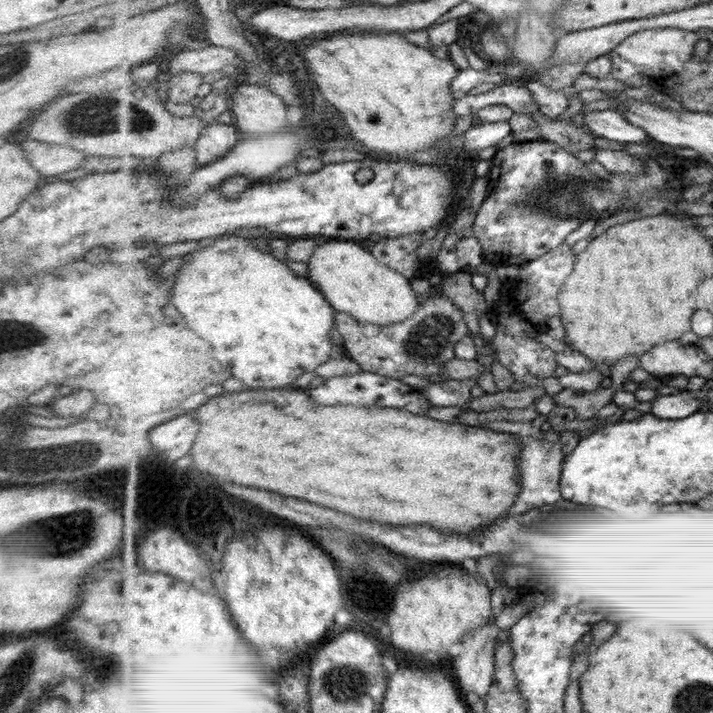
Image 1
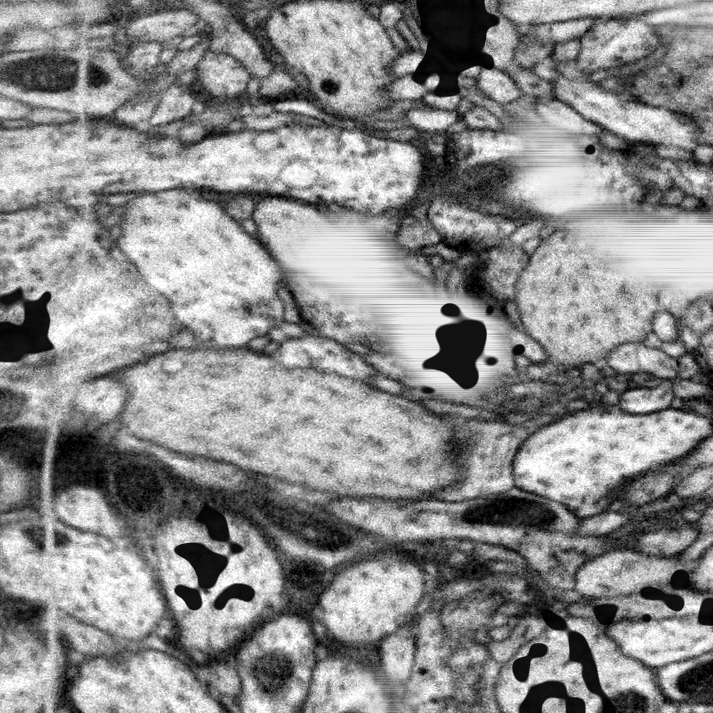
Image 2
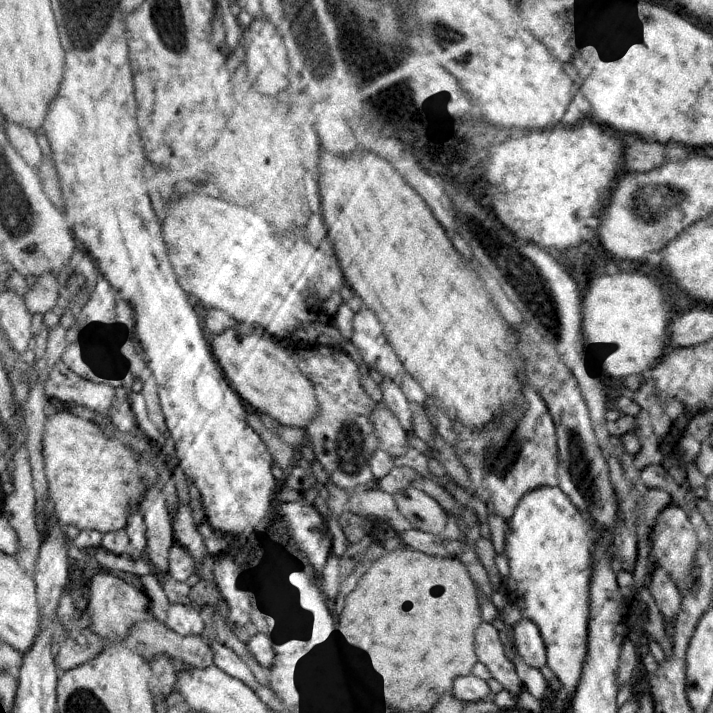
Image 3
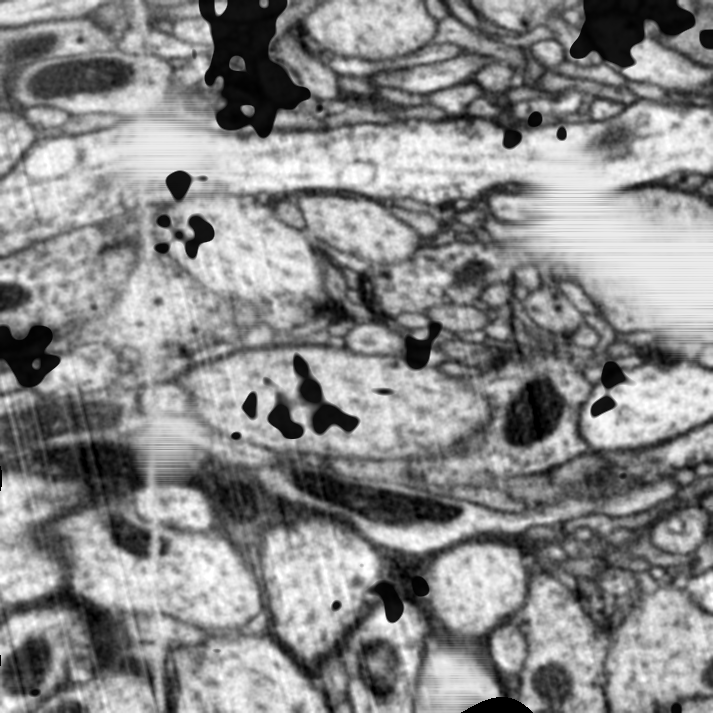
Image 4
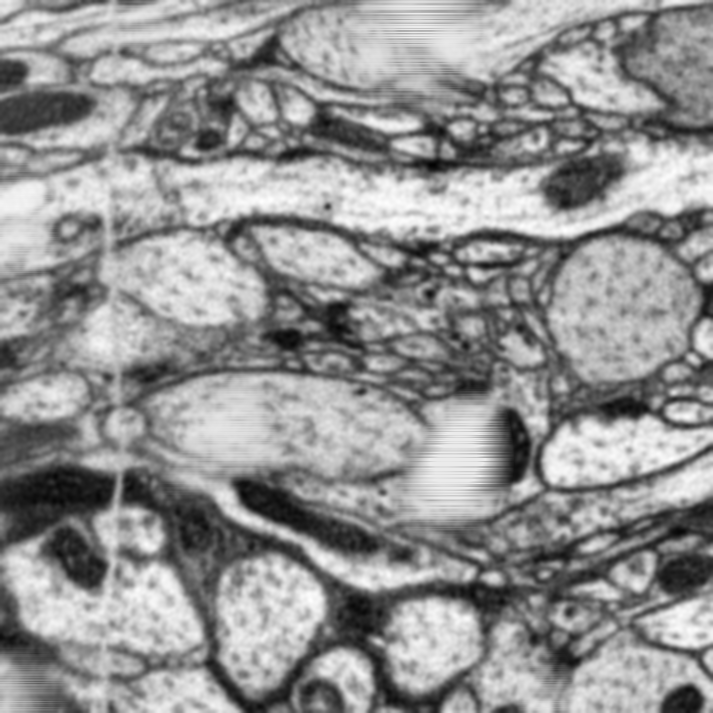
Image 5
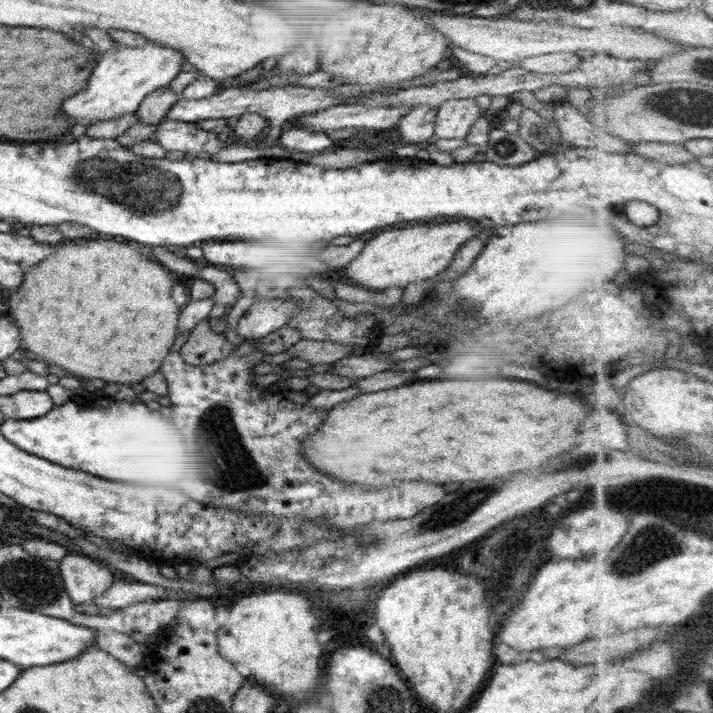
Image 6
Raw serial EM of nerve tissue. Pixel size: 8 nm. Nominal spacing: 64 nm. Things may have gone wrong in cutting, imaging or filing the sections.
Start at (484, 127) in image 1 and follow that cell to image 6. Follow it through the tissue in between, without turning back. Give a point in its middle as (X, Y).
(295, 139)

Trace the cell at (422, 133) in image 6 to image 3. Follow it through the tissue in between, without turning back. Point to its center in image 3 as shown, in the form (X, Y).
(63, 382)

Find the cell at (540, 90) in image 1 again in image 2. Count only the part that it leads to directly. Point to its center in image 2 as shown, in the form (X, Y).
(498, 86)

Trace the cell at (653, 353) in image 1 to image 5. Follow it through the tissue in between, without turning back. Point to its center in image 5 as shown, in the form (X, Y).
(674, 374)

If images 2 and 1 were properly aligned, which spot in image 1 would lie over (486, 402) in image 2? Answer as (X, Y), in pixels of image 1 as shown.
(523, 416)

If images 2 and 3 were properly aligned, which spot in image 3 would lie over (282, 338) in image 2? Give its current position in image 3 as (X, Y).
(351, 320)

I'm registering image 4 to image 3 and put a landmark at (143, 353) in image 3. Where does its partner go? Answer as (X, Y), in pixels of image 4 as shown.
(293, 131)

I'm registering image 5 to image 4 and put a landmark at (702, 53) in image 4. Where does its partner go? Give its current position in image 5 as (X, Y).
(671, 83)

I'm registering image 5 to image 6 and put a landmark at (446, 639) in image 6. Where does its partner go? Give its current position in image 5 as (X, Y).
(257, 634)

